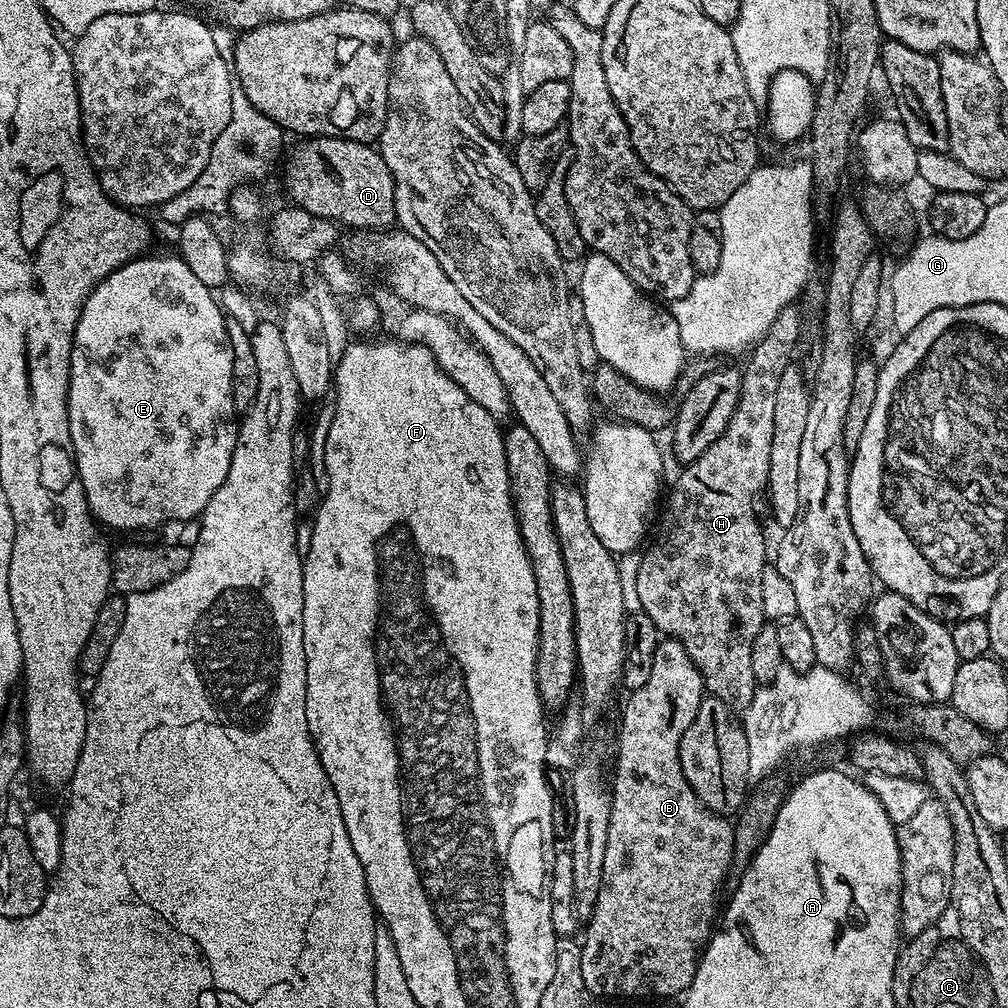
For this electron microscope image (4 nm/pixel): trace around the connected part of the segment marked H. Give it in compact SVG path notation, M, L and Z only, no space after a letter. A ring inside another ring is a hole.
M789 306L776 315L774 322L756 341L751 349L753 352L752 357L748 360L748 365L742 368L738 406L722 434L722 438L715 440L693 464L679 469L681 471L680 477L677 478L676 485L673 486L672 493L668 496L668 505L664 508L664 521L660 524L660 533L657 534L656 541L649 546L648 553L641 558L640 565L636 568L636 596L640 599L639 607L652 619L654 626L661 634L678 641L686 650L686 654L690 654L694 666L704 679L707 695L716 696L729 706L749 704L758 687L754 669L750 666L750 650L754 646L754 638L758 638L758 630L762 630L766 623L762 610L762 570L766 567L766 560L764 560L764 536L760 533L760 524L756 521L756 512L752 507L756 504L756 495L759 492L761 495L768 486L771 434L774 432L774 402L777 400L778 382L781 381L782 372L793 363L793 352L796 344L800 341L800 328L802 326L803 318L799 307Z

